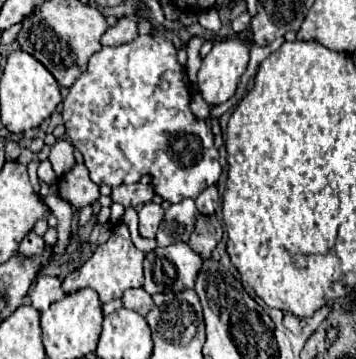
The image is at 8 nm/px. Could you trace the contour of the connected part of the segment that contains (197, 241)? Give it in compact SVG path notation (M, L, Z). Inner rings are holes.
M201 215L195 225L195 231L191 233L189 247L195 253L199 253L201 257L211 257L213 249L221 241L221 237L223 237L223 229L221 229L221 223L217 221L217 217L215 215Z

